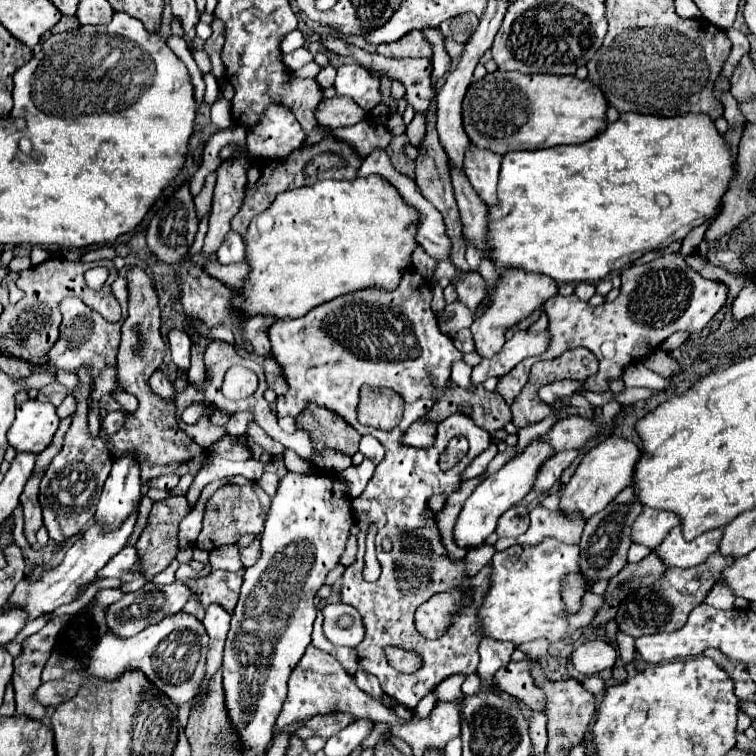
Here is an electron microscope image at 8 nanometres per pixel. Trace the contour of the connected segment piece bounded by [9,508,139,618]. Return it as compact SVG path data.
M139 508L133 510L115 530L105 530L101 524L93 524L89 526L81 538L77 538L77 542L67 550L63 562L53 568L49 574L45 574L45 578L41 578L41 582L37 582L37 586L29 586L29 590L25 590L25 580L17 584L15 592L11 594L9 602L13 602L13 598L17 598L17 602L25 602L25 606L29 606L29 610L33 610L33 618L39 618L45 612L53 612L55 608L63 606L63 604L71 604L75 600L79 600L85 590L93 584L97 572L119 552L125 548L125 544L129 542L135 522L139 516Z

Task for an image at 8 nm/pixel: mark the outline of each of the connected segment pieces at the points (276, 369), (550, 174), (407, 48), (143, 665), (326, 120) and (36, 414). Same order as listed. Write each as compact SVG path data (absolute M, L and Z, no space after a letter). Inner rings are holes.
M269 354L269 356L265 356L263 368L265 368L265 378L267 378L267 382L269 382L269 388L273 388L279 396L285 394L285 392L289 390L289 384L287 384L287 378L285 378L285 374L283 374L281 364Z
M623 112L617 122L607 122L605 130L601 130L591 140L577 146L553 146L545 150L533 152L513 152L505 154L501 162L501 178L499 178L499 206L489 208L489 242L487 254L497 266L513 266L523 268L527 272L539 272L551 276L557 284L573 284L573 282L599 282L613 274L615 270L627 268L633 260L637 260L645 252L659 250L667 240L677 242L683 240L693 228L711 222L719 216L723 194L729 190L729 182L737 172L731 146L725 136L721 136L715 128L715 122L707 114L677 114L677 116L655 116L655 114L637 114Z
M411 30L397 42L387 42L377 46L377 54L387 58L405 58L405 56L433 56L429 42L425 42L419 30Z
M177 612L171 618L163 618L161 622L147 626L143 632L127 640L121 640L109 632L103 634L97 640L97 646L89 658L89 672L105 680L113 680L123 670L139 668L161 692L165 692L171 698L171 702L185 704L195 698L205 680L203 664L207 652L209 652L209 634L205 626L193 614Z
M331 98L321 102L321 110L317 110L317 118L323 122L323 126L343 128L361 122L365 118L365 112L353 100Z
M27 400L17 404L15 422L7 434L9 444L17 452L43 452L59 428L57 406L51 402Z

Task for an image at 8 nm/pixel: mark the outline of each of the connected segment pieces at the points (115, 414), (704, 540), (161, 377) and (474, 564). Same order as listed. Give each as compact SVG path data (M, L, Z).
M113 410L113 412L109 412L105 418L103 418L103 426L105 426L105 430L109 432L109 434L115 434L125 422L125 412L123 410Z
M673 528L663 544L655 548L655 552L667 562L667 566L679 566L679 568L691 568L701 562L705 562L713 552L717 552L721 542L721 530L709 530L695 540L687 542L683 538L683 528Z
M155 370L155 372L153 372L153 376L149 378L149 386L151 386L151 390L153 390L157 396L163 396L163 398L173 400L173 384L169 382L169 378L165 376L163 370Z
M483 544L481 548L471 548L469 554L465 556L467 558L467 572L477 574L477 570L481 566L485 566L493 558L493 554L495 554L495 546L491 546L491 544Z

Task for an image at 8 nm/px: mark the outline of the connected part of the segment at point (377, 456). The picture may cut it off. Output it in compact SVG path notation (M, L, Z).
M365 434L365 436L361 438L359 450L361 450L367 458L373 458L375 462L381 462L381 454L385 454L381 442L379 442L375 436L371 436L371 434Z

